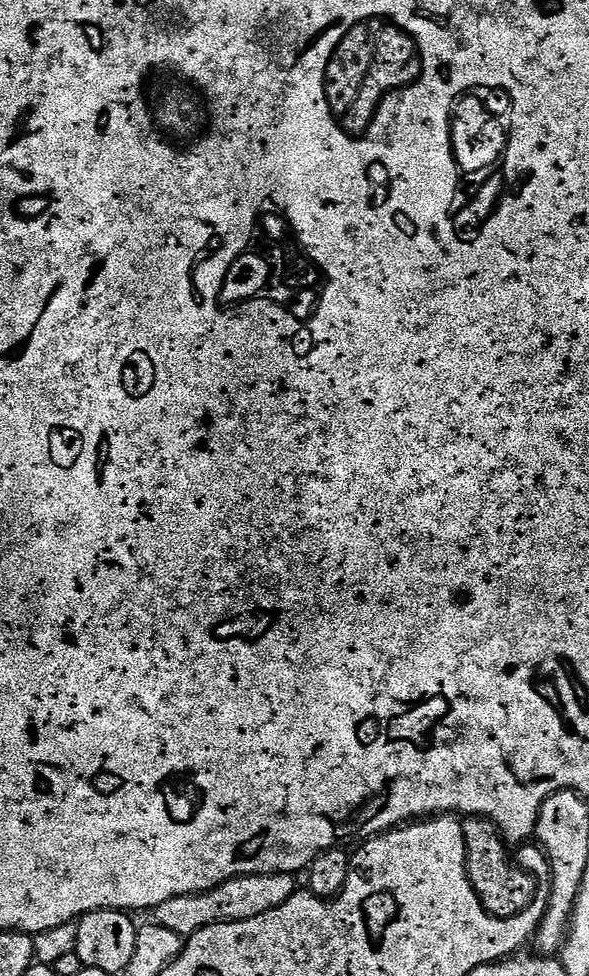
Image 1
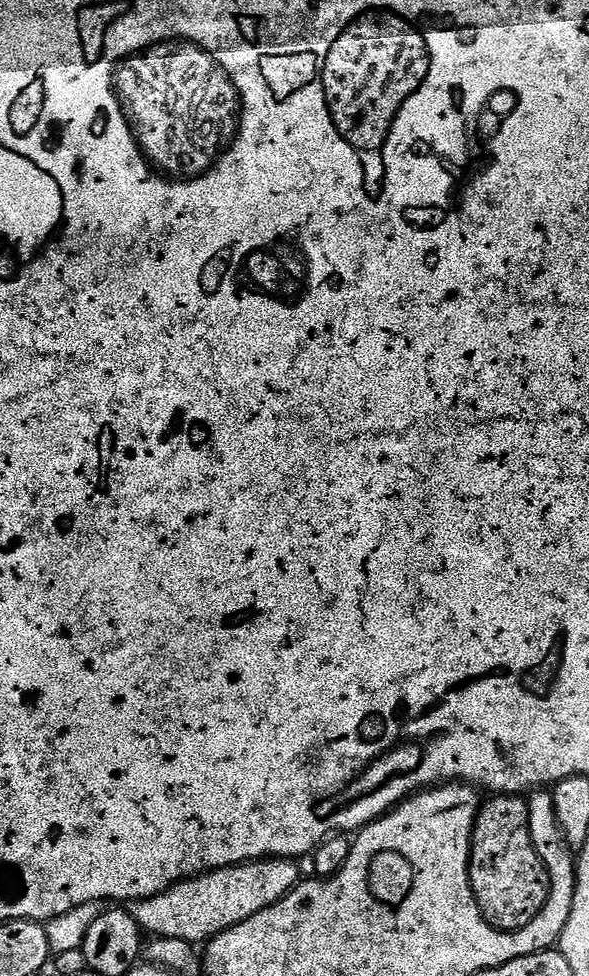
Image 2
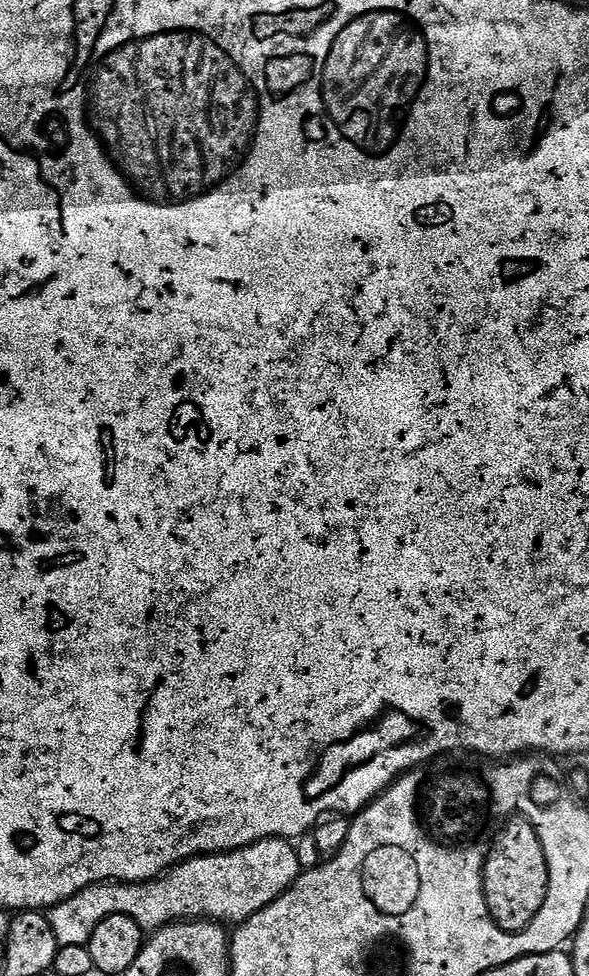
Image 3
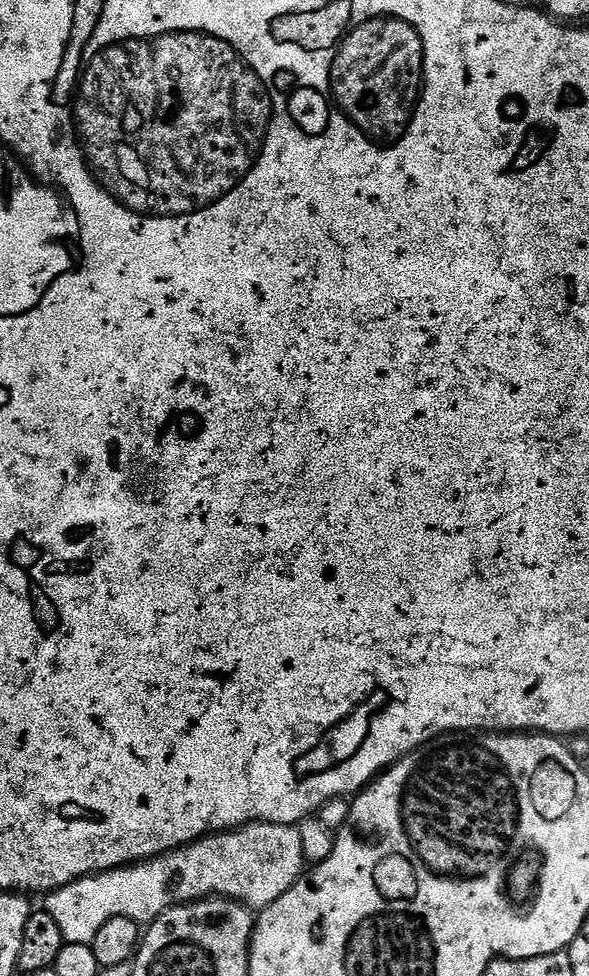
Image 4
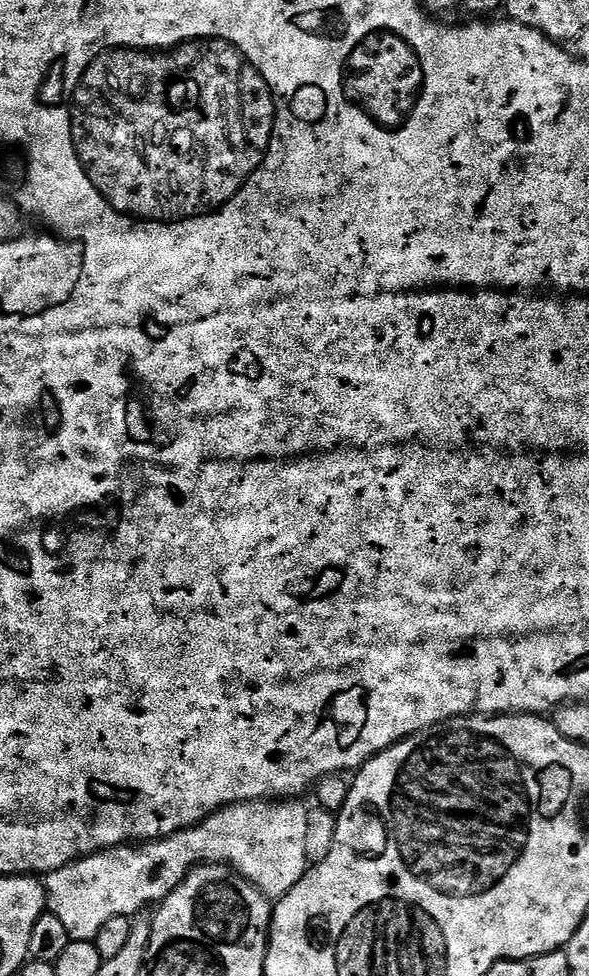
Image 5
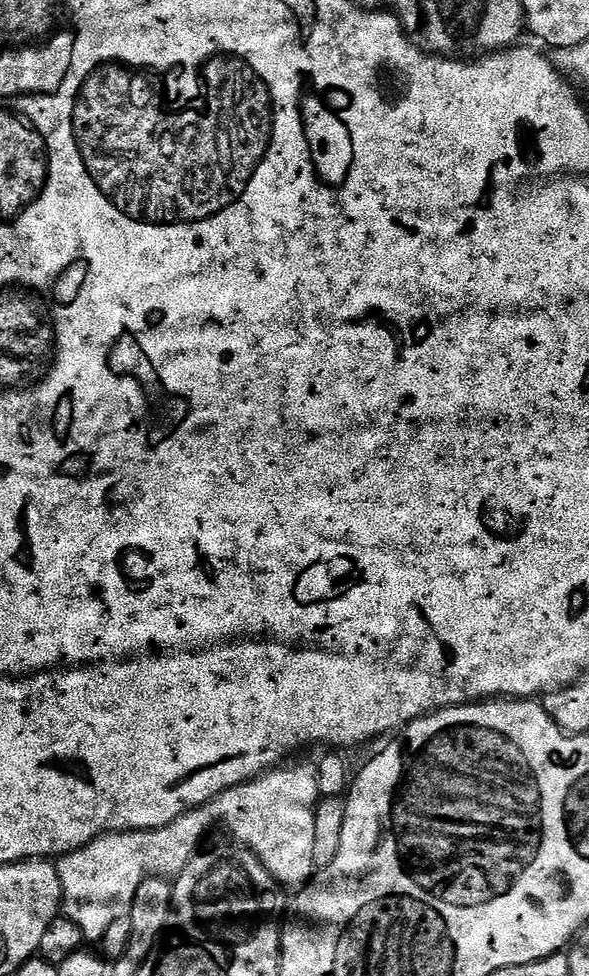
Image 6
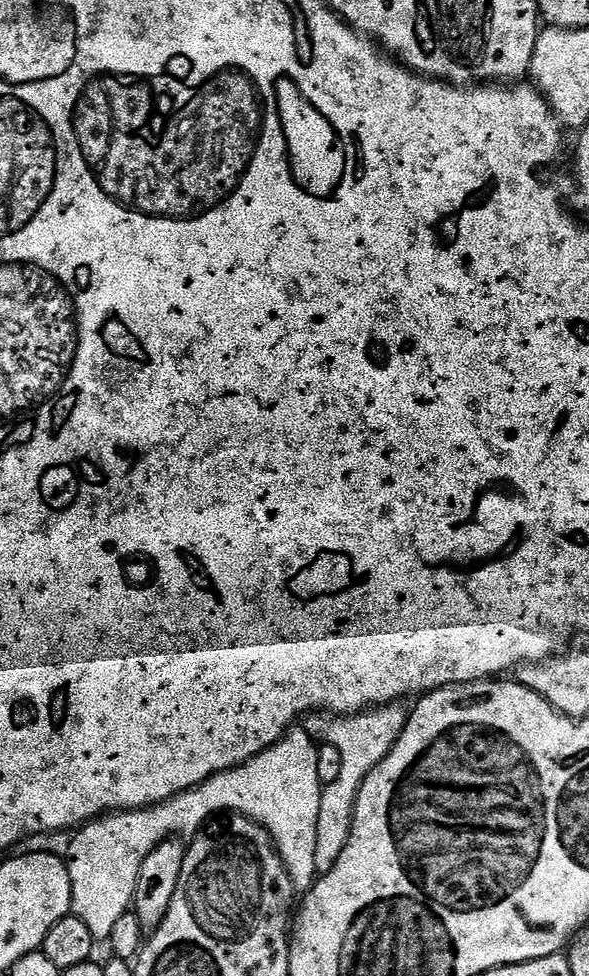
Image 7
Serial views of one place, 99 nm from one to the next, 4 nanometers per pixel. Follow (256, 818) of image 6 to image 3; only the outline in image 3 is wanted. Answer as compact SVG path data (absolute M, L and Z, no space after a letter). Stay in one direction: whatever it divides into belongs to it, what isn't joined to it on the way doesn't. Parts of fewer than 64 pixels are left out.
M315 835L299 837L294 844L296 852L292 847L293 845L286 840L259 840L257 844L251 844L233 852L214 852L211 856L194 856L191 860L183 860L181 864L175 864L164 875L157 876L154 880L145 880L142 884L119 882L95 884L74 894L74 898L66 898L66 902L47 909L46 915L54 930L54 938L58 938L60 947L86 946L90 942L90 934L98 930L98 922L114 914L134 918L134 922L138 922L138 926L148 934L158 932L168 924L201 918L225 926L243 924L245 920L258 914L258 910L270 906L270 902L277 900L300 877L302 869L316 868L322 863Z

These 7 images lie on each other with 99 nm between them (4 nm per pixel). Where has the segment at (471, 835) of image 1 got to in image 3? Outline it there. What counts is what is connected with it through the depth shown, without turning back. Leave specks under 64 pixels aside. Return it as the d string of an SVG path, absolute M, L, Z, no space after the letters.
M523 816L511 817L491 841L484 860L483 896L491 918L508 933L521 932L537 917L549 894L549 864L537 832Z

